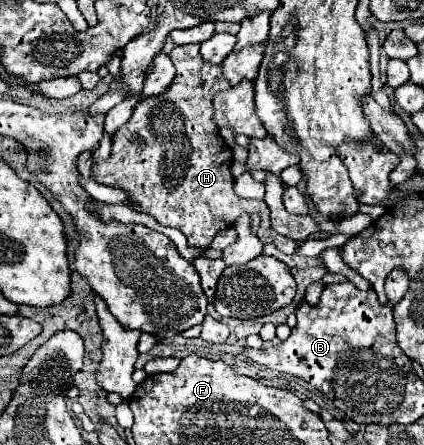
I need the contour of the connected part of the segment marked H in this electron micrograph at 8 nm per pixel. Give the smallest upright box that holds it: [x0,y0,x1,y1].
[91,44,297,254]

